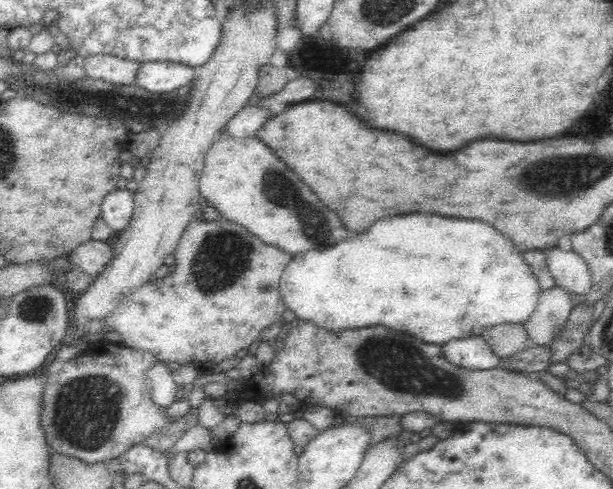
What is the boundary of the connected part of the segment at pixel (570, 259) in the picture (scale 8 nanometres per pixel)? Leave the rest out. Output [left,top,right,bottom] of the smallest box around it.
[546,249,589,293]

